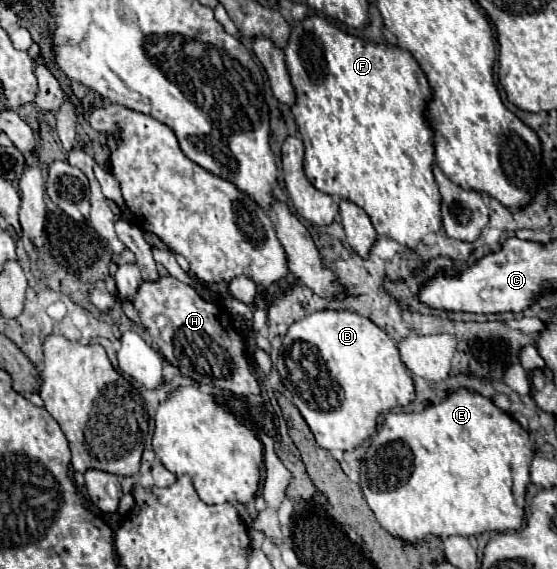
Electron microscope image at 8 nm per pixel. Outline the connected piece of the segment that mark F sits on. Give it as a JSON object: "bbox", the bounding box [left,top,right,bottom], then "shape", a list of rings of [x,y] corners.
{"bbox":[284,16,442,246],"shape":[[[322,16],[294,22],[284,56],[296,90],[292,114],[306,146],[308,180],[320,192],[364,208],[378,236],[390,236],[402,246],[418,246],[426,234],[438,232],[442,228],[440,192],[432,176],[432,130],[424,120],[424,104],[432,92],[414,56],[396,44],[378,44],[346,34]]]}

